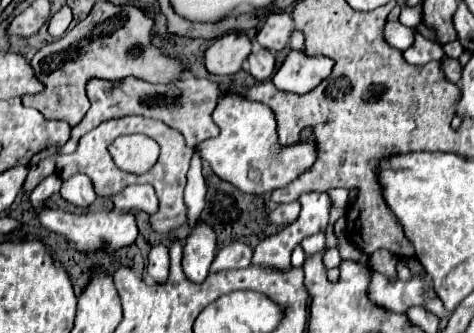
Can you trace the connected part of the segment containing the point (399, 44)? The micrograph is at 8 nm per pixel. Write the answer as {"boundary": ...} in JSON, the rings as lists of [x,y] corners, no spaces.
{"boundary":[[[386,22],[386,26],[384,26],[384,40],[392,48],[398,48],[398,50],[404,52],[414,40],[414,30],[402,26],[400,22]]]}

